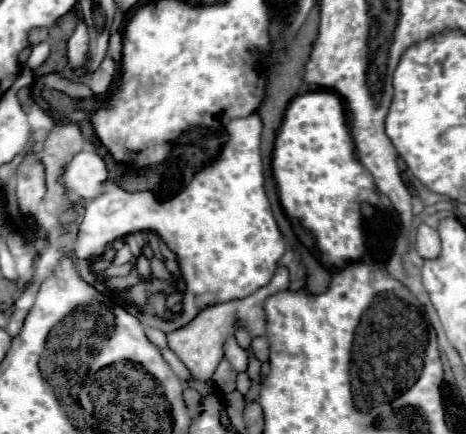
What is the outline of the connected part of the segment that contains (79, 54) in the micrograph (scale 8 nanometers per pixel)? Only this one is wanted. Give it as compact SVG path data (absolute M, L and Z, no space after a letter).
M80 22L68 40L68 66L70 68L80 66L80 62L84 62L86 52L88 52L88 30L84 22Z

